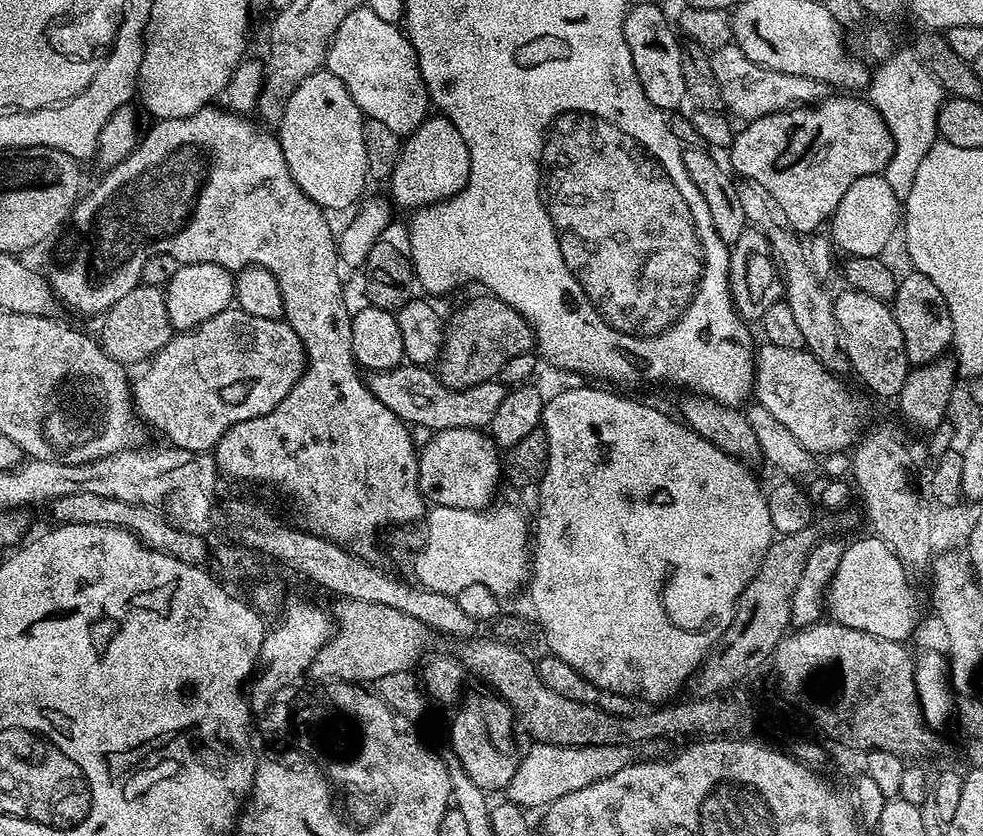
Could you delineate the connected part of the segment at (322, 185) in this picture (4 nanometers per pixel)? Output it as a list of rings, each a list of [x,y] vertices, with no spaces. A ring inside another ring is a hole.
[[[327,70],[310,74],[310,78],[290,94],[278,126],[278,139],[294,182],[318,207],[351,209],[365,195],[364,183],[370,180],[366,142],[362,142],[365,119],[342,78]]]

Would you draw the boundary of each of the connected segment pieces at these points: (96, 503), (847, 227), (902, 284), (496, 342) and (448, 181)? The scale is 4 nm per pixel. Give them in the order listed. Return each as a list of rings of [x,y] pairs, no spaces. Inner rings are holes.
[[[70,494],[66,498],[58,498],[51,501],[50,509],[52,508],[52,516],[57,525],[61,524],[97,524],[98,526],[114,526],[115,528],[127,528],[129,532],[136,535],[140,543],[153,548],[155,552],[164,552],[170,558],[178,558],[178,562],[186,562],[187,564],[205,563],[204,559],[209,559],[210,548],[208,552],[208,544],[203,535],[198,532],[191,532],[185,528],[181,528],[179,524],[173,522],[163,511],[155,508],[145,508],[134,504],[127,504],[118,498],[106,498],[98,494]]]
[[[881,173],[858,178],[842,196],[835,214],[828,222],[833,245],[845,255],[876,257],[884,254],[886,246],[899,231],[902,222],[902,202]]]
[[[908,270],[905,276],[901,275],[890,307],[898,322],[898,330],[902,330],[902,342],[906,346],[909,365],[919,366],[939,360],[947,353],[944,352],[947,348],[949,351],[953,347],[952,323],[946,298],[942,298],[938,286],[934,286],[934,282],[926,278],[926,274]]]
[[[480,294],[469,304],[464,304],[446,324],[444,346],[438,361],[438,375],[447,388],[466,388],[495,381],[502,366],[518,354],[532,352],[534,337],[532,327],[518,310],[491,294]]]
[[[432,114],[401,143],[398,166],[394,166],[390,177],[390,200],[397,209],[424,208],[458,195],[467,186],[469,178],[470,150],[466,146],[466,138],[458,134],[458,126],[443,114]]]

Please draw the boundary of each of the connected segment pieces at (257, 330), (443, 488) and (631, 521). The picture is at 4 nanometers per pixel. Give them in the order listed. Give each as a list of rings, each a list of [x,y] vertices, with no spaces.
[[[233,306],[222,310],[222,314],[214,314],[214,318],[189,332],[173,335],[162,350],[154,353],[139,369],[140,377],[131,381],[132,403],[137,417],[149,429],[152,427],[156,432],[164,432],[168,439],[165,441],[171,447],[212,452],[230,426],[270,414],[270,410],[274,410],[274,406],[278,406],[278,402],[282,402],[282,398],[286,398],[299,382],[305,367],[304,347],[287,320],[254,318],[254,314],[246,314],[239,306]]]
[[[447,428],[429,437],[428,445],[425,448],[423,445],[418,452],[420,493],[425,501],[432,506],[470,511],[487,509],[495,501],[492,499],[496,496],[496,487],[502,484],[502,460],[496,445],[478,428]]]
[[[604,386],[592,387],[596,388],[568,388],[544,405],[542,427],[546,438],[550,438],[550,462],[538,486],[540,505],[536,508],[534,547],[530,552],[532,608],[536,611],[544,644],[548,647],[545,649],[551,655],[562,658],[566,666],[574,666],[579,676],[604,692],[611,692],[621,698],[641,696],[649,700],[649,705],[660,706],[680,696],[680,687],[691,681],[696,668],[703,663],[705,656],[730,626],[740,592],[744,591],[753,578],[767,548],[773,542],[770,506],[765,489],[760,489],[759,482],[748,469],[751,467],[745,461],[735,460],[730,454],[718,450],[718,446],[699,436],[675,415],[667,416],[640,400],[619,396],[616,393],[619,391]]]

